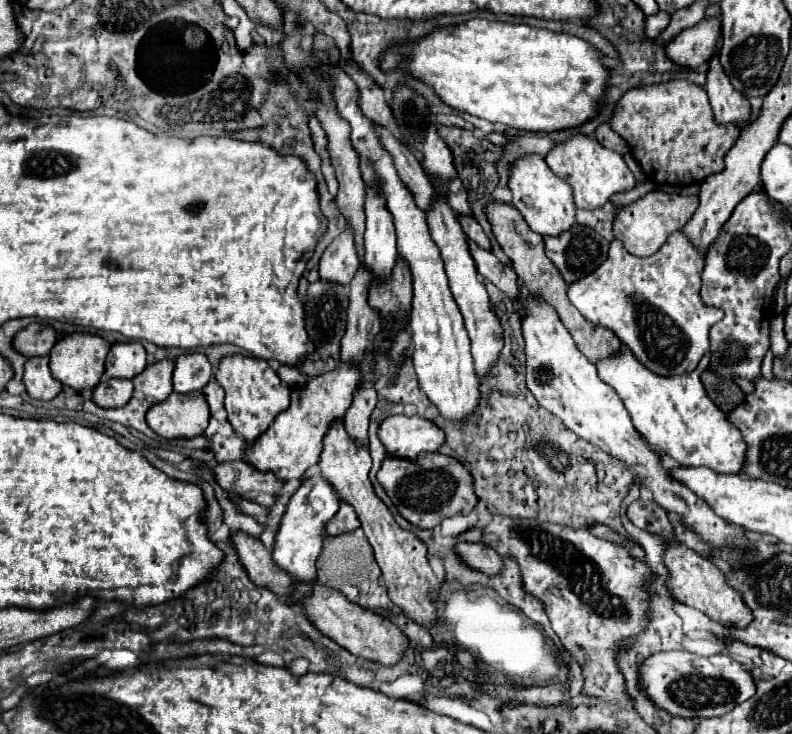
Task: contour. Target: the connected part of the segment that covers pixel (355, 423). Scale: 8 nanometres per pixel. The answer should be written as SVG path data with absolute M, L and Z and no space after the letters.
M366 380L358 392L354 392L354 402L346 410L344 416L344 426L350 432L350 436L360 444L368 444L368 422L370 414L376 406L376 390L374 390L374 380Z

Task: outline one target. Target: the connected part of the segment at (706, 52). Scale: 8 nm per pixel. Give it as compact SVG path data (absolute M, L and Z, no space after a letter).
M716 18L702 20L682 30L666 44L666 56L684 68L698 68L718 52L720 22Z

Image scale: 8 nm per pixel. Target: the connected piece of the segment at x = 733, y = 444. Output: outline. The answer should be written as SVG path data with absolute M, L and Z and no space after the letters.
M622 346L618 352L598 360L596 368L598 376L618 392L632 416L634 428L654 450L672 456L680 466L708 466L720 474L740 474L746 444L738 428L730 424L724 412L708 398L704 384L700 382L710 357L711 353L705 354L694 372L682 376L658 376L646 370L646 366Z

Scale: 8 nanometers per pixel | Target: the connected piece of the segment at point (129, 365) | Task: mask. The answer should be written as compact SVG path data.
M140 342L112 344L106 358L108 378L128 378L132 380L146 368L146 350Z

